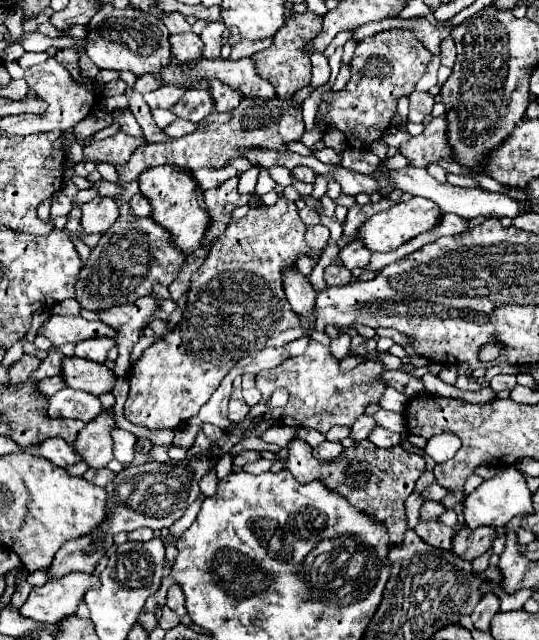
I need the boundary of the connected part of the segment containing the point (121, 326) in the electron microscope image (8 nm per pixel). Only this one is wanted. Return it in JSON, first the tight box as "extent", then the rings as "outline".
{"extent":[99,297,159,377],"outline":[[[143,297],[141,301],[135,301],[131,305],[121,305],[121,307],[113,307],[105,313],[99,313],[101,321],[109,327],[113,327],[117,331],[117,349],[119,349],[119,359],[115,361],[115,369],[113,373],[117,377],[125,377],[131,361],[131,349],[133,345],[139,341],[141,329],[145,325],[151,323],[153,313],[159,309],[159,303],[155,297]]]}

